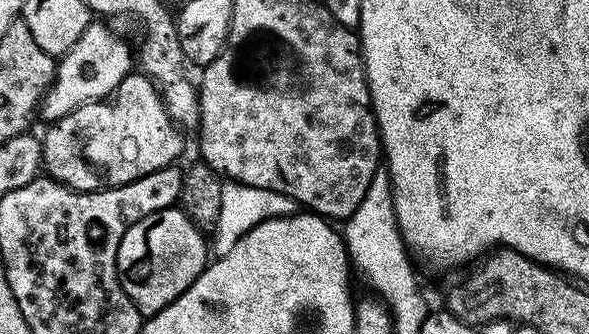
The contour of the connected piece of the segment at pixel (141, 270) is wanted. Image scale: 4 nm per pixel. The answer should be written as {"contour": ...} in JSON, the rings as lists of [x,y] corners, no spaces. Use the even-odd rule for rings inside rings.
{"contour":[[[159,210],[142,220],[138,220],[122,236],[120,247],[116,253],[116,273],[120,276],[120,288],[130,296],[130,300],[140,310],[141,315],[151,316],[162,308],[166,308],[182,292],[186,292],[194,284],[199,274],[203,274],[210,261],[210,246],[205,235],[185,216],[183,210]]]}

